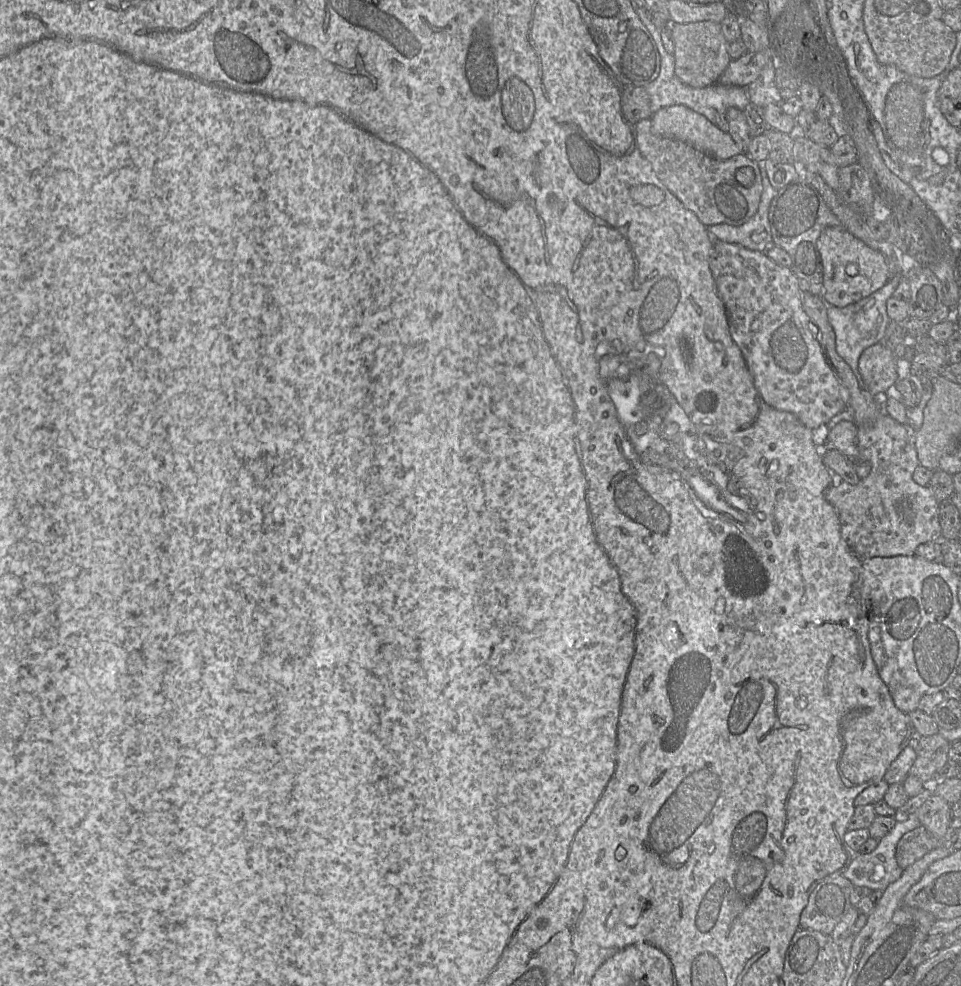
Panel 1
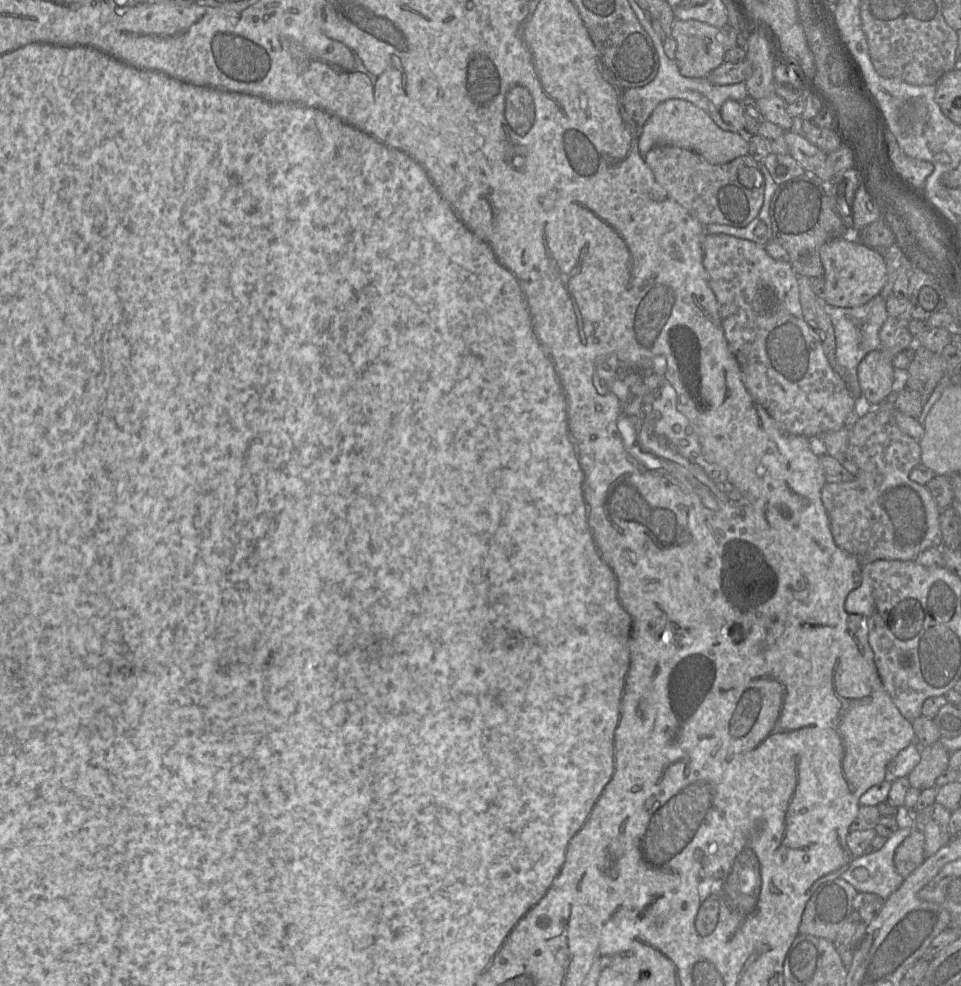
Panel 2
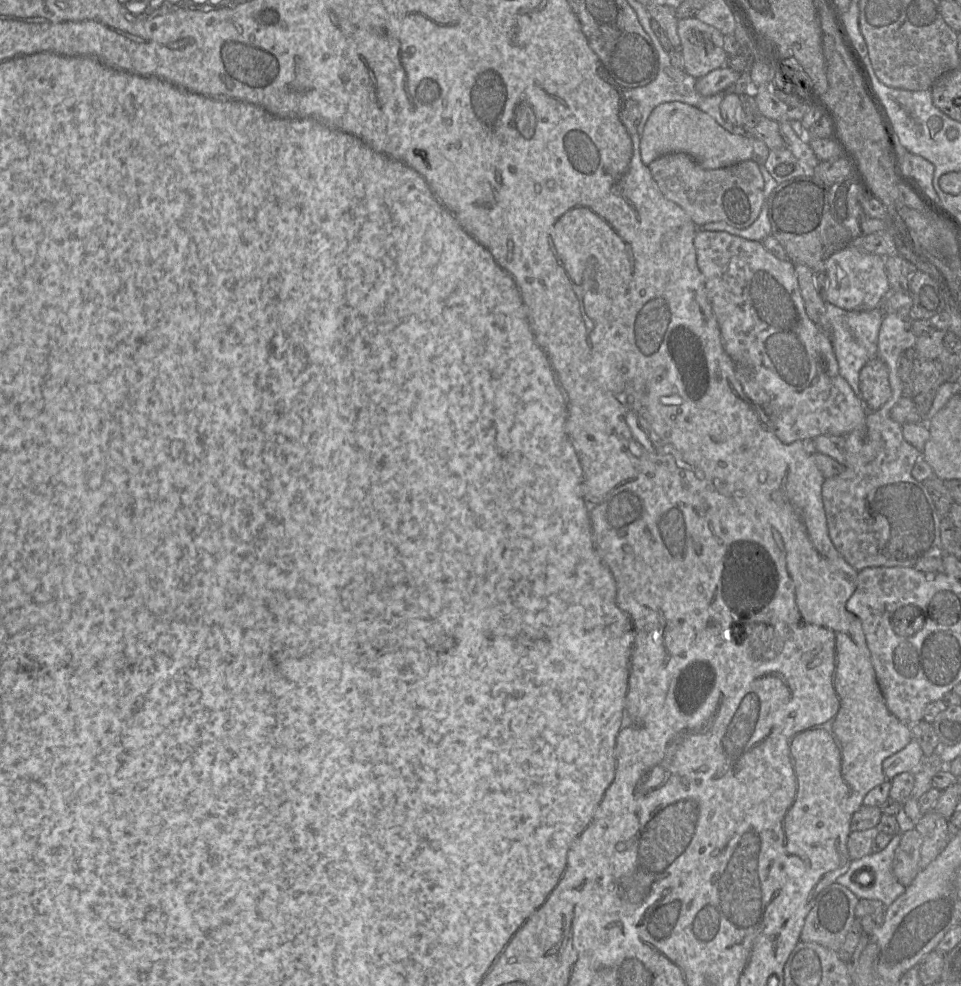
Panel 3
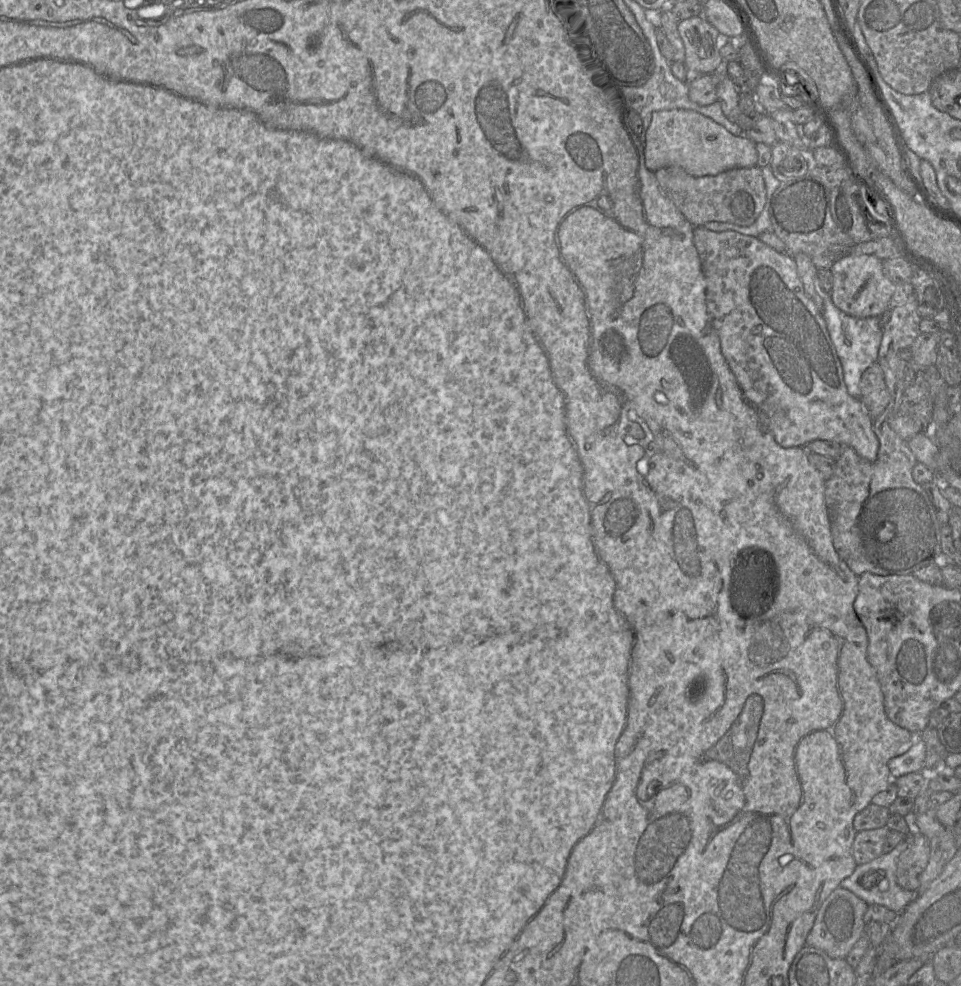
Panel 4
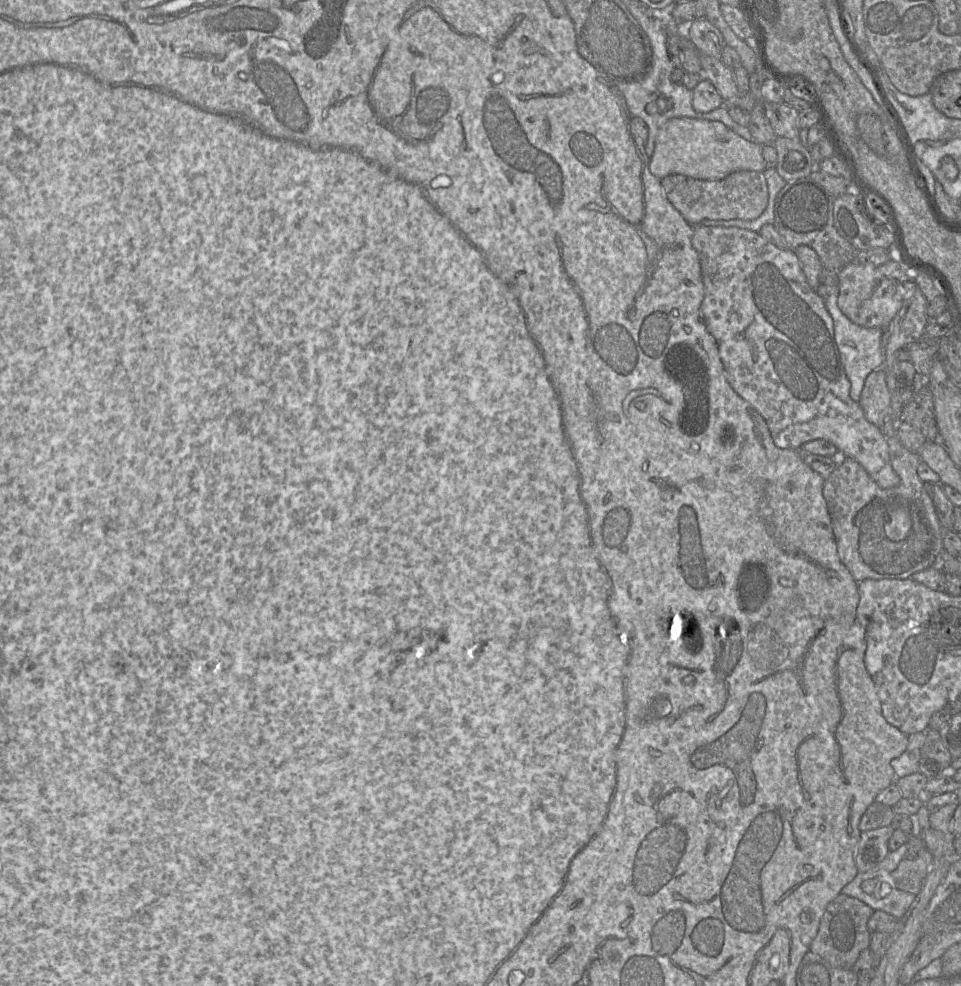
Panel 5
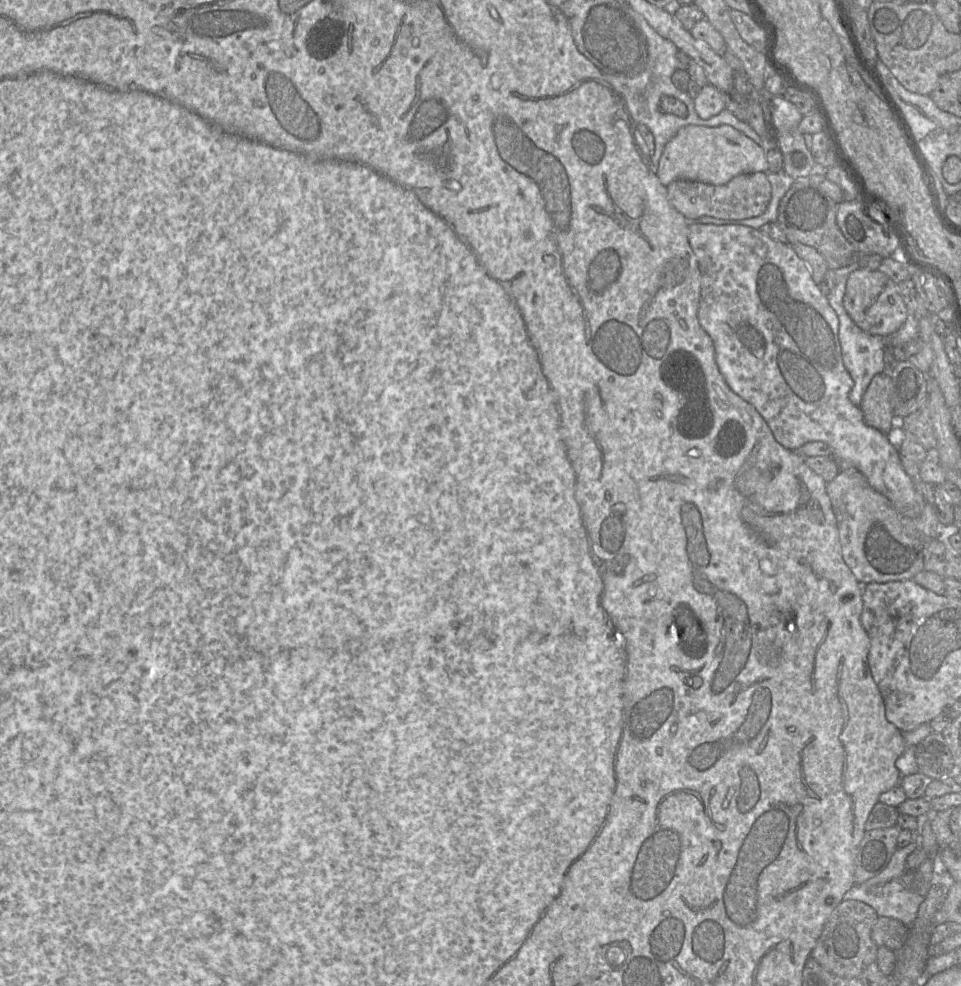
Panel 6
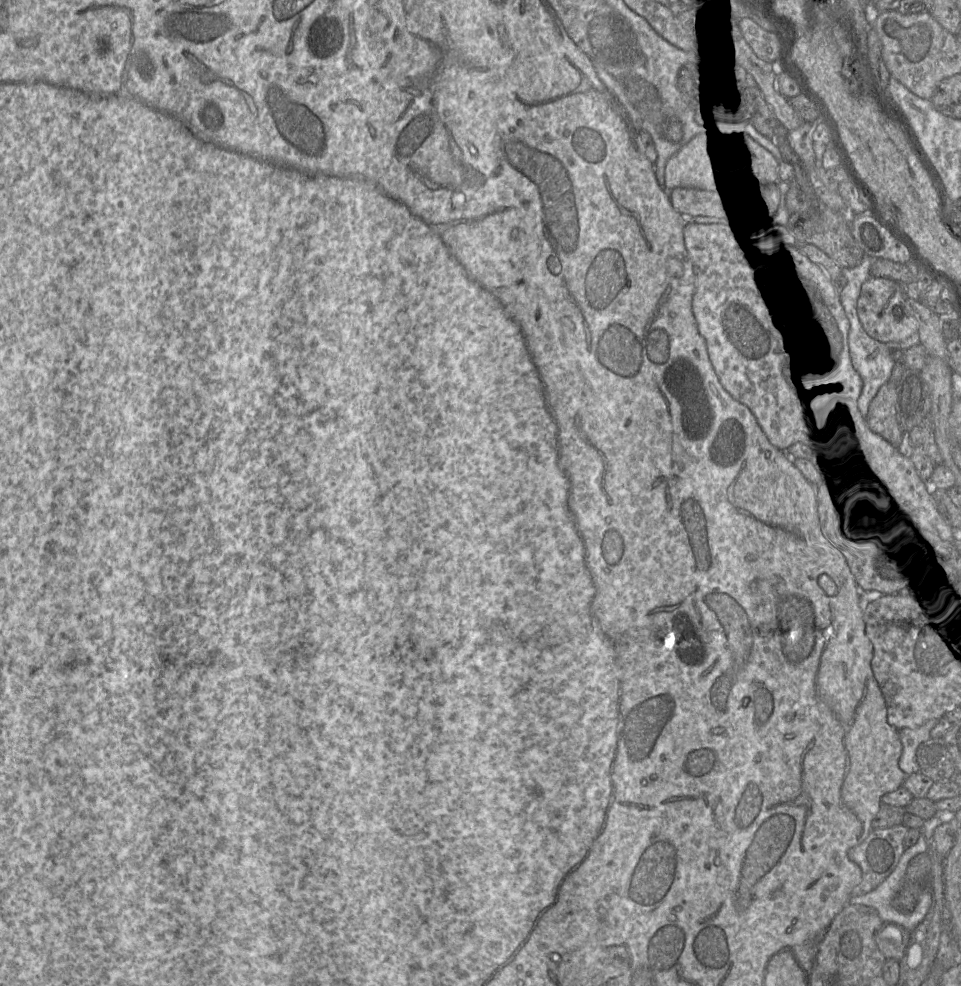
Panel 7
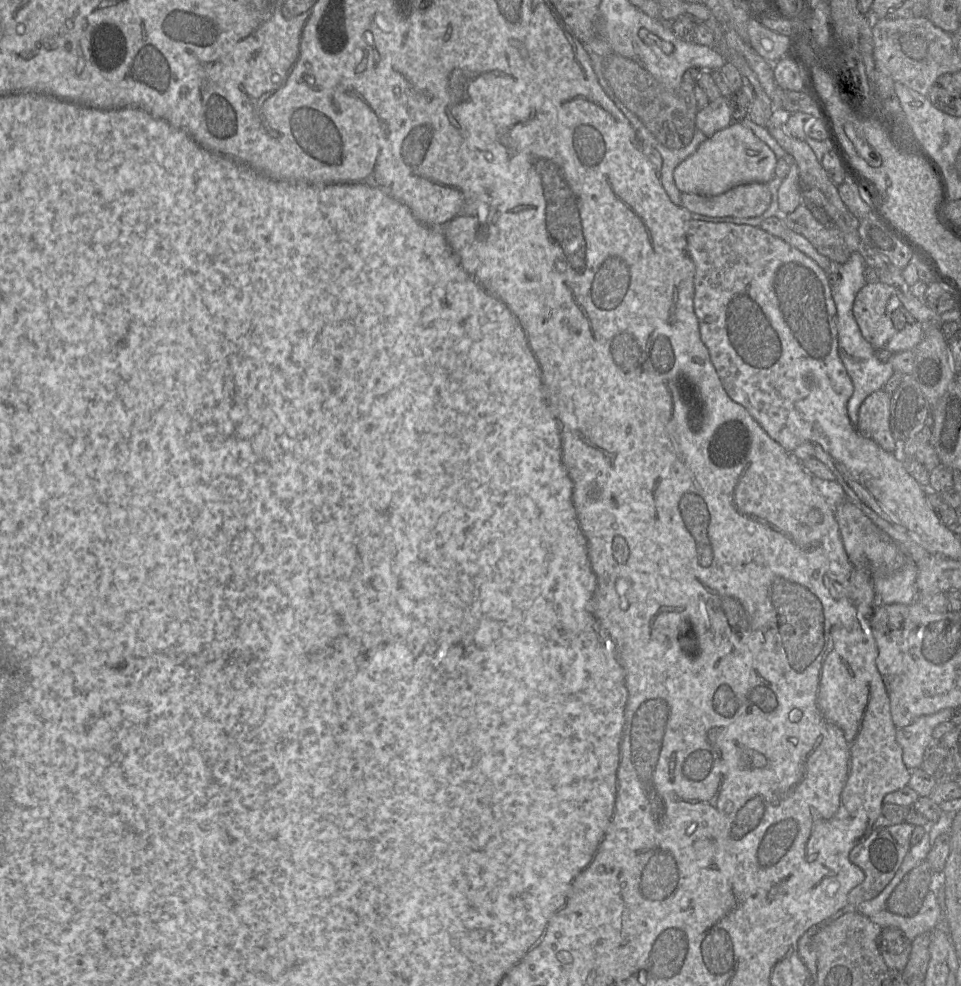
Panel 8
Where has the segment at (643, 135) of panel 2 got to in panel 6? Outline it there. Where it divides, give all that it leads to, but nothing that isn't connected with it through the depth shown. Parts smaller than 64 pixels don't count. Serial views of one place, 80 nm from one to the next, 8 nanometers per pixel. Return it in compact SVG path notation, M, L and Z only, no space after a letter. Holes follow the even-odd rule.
M688 125L682 127L666 144L656 175L667 187L676 180L722 185L741 174L768 171L766 151L732 126Z

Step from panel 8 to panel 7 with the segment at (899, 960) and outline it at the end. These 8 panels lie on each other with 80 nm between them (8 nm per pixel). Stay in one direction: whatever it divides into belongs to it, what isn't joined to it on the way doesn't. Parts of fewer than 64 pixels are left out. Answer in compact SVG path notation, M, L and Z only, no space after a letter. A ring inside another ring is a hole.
M883 922L877 930L875 941L878 949L886 959L900 961L907 949L910 940L910 932L894 922Z

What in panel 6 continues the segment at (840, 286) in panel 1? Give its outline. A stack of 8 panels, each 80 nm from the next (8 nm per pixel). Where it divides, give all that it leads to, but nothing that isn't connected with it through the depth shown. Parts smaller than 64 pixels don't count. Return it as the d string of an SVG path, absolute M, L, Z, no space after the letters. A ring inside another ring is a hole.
M879 270L853 271L846 283L843 307L852 321L865 333L890 337L905 322L907 309L897 283Z

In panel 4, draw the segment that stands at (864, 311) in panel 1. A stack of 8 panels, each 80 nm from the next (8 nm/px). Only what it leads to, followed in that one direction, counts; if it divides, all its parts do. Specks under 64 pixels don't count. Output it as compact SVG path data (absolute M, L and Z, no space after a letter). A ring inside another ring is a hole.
M831 294L824 299L823 317L842 364L848 393L859 399L861 376L869 366L878 361L878 352L883 335L881 318L856 318L848 315L834 305Z

